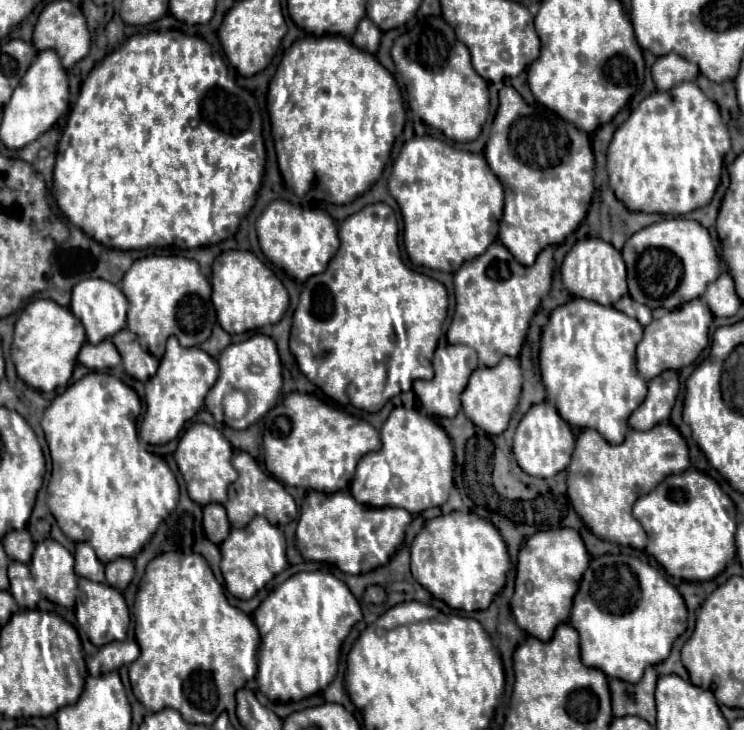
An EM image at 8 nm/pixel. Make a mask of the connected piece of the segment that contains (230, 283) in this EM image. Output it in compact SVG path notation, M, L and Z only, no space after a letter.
M224 251L212 265L212 303L222 329L234 335L278 323L290 299L282 281L252 251Z

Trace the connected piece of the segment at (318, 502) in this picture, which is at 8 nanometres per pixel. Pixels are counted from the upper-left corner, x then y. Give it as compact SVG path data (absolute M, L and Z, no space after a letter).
M310 491L300 507L300 519L296 529L296 547L308 561L328 561L340 571L358 575L388 563L394 551L402 545L406 525L412 521L412 515L404 509L394 507L368 507L352 499L350 491L336 491L324 495L320 491Z

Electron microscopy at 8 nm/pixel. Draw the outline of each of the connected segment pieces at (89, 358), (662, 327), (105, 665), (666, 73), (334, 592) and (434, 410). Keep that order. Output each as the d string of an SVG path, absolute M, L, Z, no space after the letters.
M110 339L92 345L92 343L84 343L84 347L78 353L78 361L82 365L86 365L88 369L94 371L104 371L104 369L112 369L120 363L120 353L116 351L114 343Z
M702 299L682 303L676 309L656 309L652 323L644 327L644 339L640 341L638 353L636 353L636 365L638 365L640 377L644 381L650 381L666 369L678 371L694 363L696 357L708 345L710 323L712 323L712 313L708 311L708 305Z
M120 641L108 643L98 649L98 653L88 663L90 675L104 675L108 671L118 671L122 665L130 665L140 655L140 647L136 641Z
M676 53L658 57L656 63L652 65L652 77L654 77L658 91L668 91L676 83L694 81L698 75L700 75L700 71L698 71L696 63L690 63Z
M302 571L271 590L252 619L260 631L258 689L270 701L300 701L334 681L343 641L352 625L362 621L362 609L332 573Z
M446 345L438 347L434 355L434 379L432 381L414 381L412 389L428 415L454 417L460 411L460 393L464 391L468 377L478 367L478 355L472 347L466 345Z

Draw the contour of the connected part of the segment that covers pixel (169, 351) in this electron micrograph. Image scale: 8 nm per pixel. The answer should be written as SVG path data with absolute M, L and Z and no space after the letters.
M176 337L168 339L166 353L158 373L146 381L146 413L140 437L148 445L164 445L178 437L186 421L190 421L204 405L204 397L218 379L216 359L200 347L182 347Z

